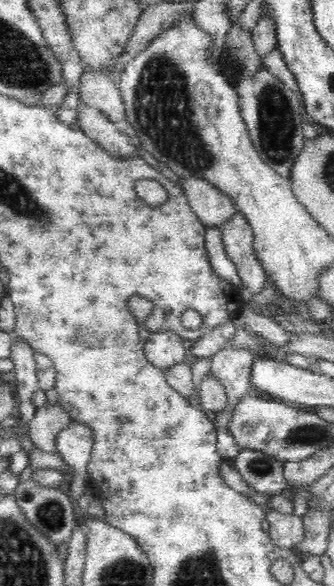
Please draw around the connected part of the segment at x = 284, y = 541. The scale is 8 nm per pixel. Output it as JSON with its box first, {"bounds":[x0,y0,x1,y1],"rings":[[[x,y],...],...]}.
{"bounds":[265,510,304,550],"rings":[[[270,510],[265,516],[268,537],[274,547],[293,550],[304,538],[301,517],[294,514],[280,514]]]}

